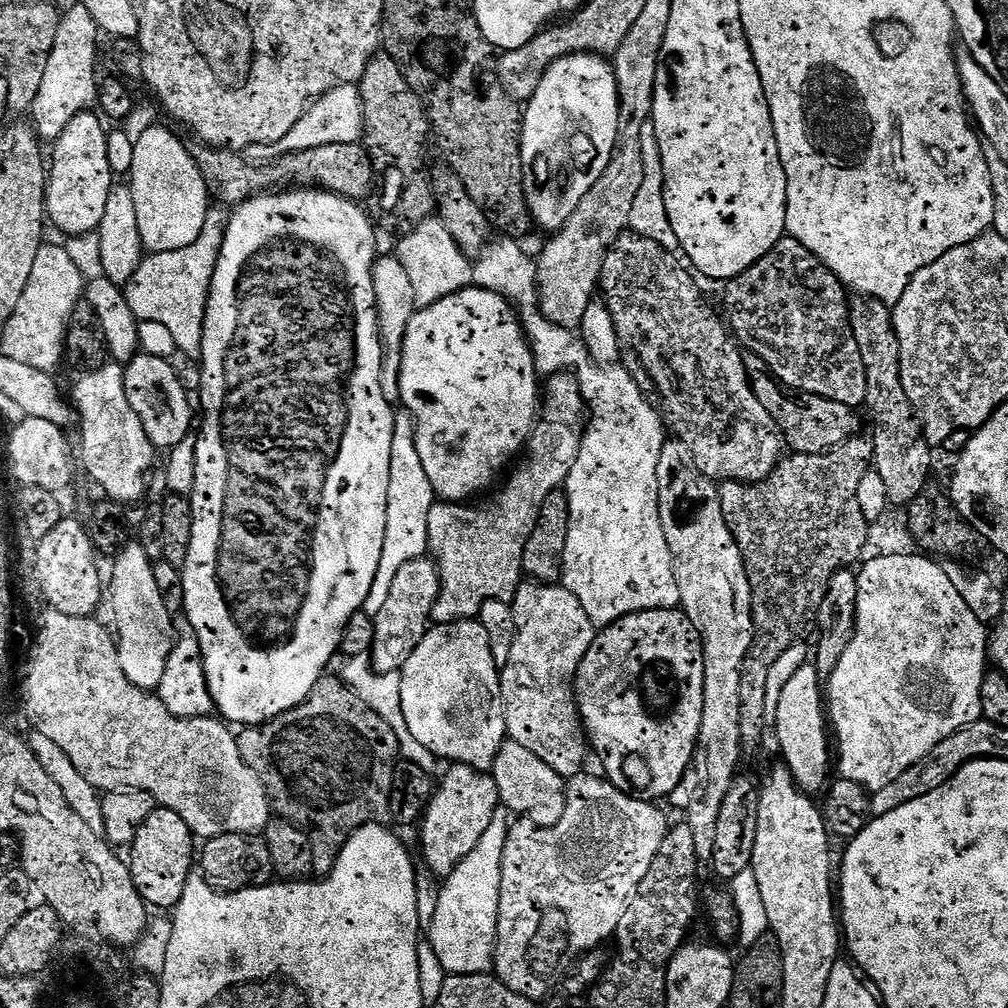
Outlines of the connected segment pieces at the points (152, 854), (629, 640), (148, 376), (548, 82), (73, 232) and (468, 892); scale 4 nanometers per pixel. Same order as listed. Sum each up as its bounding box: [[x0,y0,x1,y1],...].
[[130,806,198,909],[574,608,704,802],[124,355,194,450],[520,52,619,234],[44,110,114,237],[426,807,509,976]]

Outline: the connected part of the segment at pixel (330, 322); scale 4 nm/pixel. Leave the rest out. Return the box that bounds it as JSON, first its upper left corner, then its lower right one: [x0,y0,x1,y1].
[182,186,397,726]

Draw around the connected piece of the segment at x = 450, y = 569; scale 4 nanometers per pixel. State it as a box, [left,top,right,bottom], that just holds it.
[428,370,586,624]

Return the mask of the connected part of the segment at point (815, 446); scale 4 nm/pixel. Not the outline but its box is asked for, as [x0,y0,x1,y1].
[744,355,857,454]

